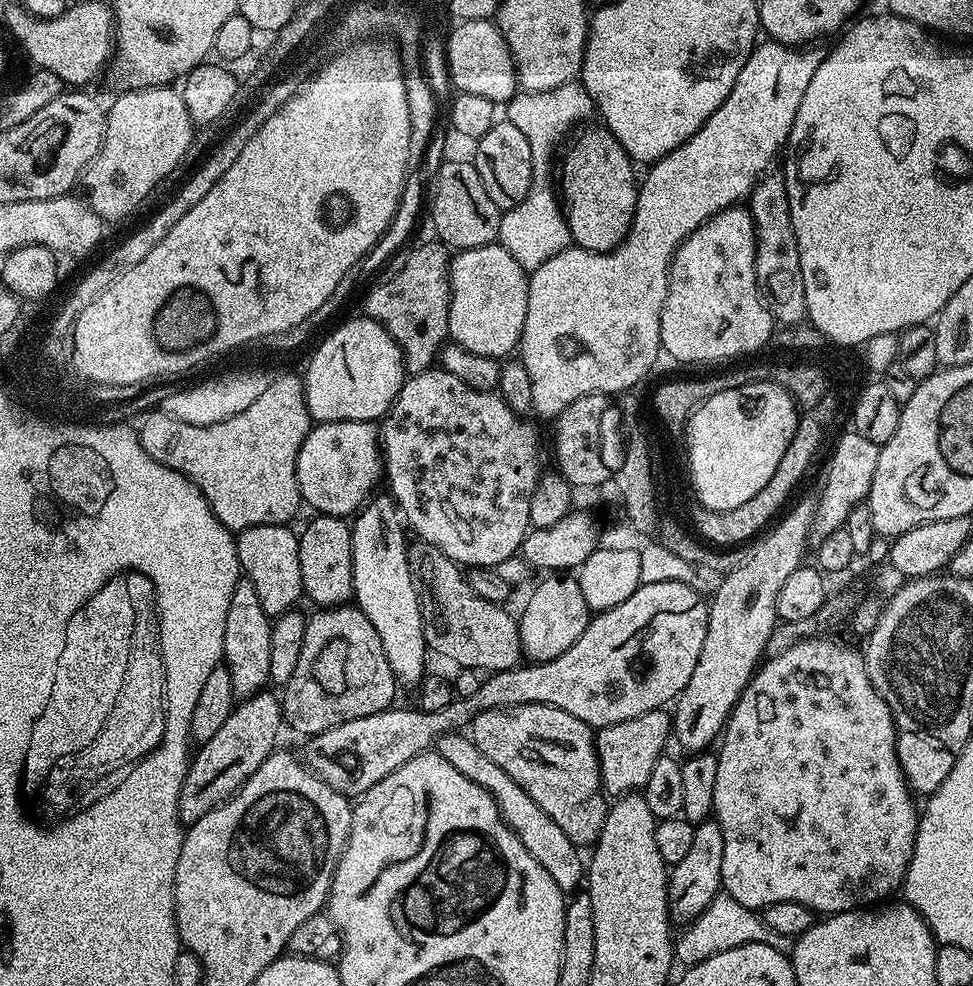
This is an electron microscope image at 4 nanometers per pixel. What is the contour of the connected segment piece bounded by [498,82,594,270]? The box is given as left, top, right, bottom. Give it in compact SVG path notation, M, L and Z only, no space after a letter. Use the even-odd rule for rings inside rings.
M573 82L571 84L563 84L554 90L546 90L545 92L525 92L517 91L516 95L508 101L506 105L506 118L514 126L518 126L518 130L522 130L522 134L526 134L526 142L530 142L530 158L532 159L532 185L526 194L526 198L520 204L515 204L513 208L507 209L500 217L500 235L499 243L504 245L506 250L510 250L510 254L514 254L514 258L526 270L534 270L538 266L542 266L542 262L554 258L554 254L561 252L563 248L569 247L570 237L568 235L568 219L564 217L561 197L552 189L552 168L554 172L554 160L552 164L552 155L556 152L556 143L571 130L575 129L588 116L588 111L593 111L594 105L592 99L589 98L588 92L583 84Z

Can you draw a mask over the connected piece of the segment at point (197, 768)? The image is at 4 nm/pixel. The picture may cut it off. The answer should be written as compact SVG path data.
M261 690L255 692L253 696L241 699L232 709L230 718L226 718L226 723L218 729L218 734L214 734L214 738L203 741L197 747L200 748L197 752L195 749L180 791L180 819L185 825L194 823L198 818L202 818L202 814L214 810L228 800L247 782L250 774L254 774L254 770L258 770L258 766L266 762L269 754L277 751L276 739L280 736L280 728L282 729L282 700L277 693L275 696L268 691Z

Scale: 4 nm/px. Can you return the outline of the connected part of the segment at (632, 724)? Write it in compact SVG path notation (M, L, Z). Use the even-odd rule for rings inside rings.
M656 709L638 718L628 719L627 722L601 728L595 733L600 778L607 795L624 795L625 792L643 789L646 780L650 778L651 767L665 751L664 746L670 740L673 726L671 713L665 709Z

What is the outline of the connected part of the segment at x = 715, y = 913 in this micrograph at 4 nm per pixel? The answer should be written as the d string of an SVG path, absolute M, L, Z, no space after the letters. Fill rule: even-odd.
M727 894L714 897L710 906L706 906L706 910L702 910L702 914L693 918L685 928L688 929L674 940L675 959L679 963L681 960L684 966L706 962L706 958L714 958L714 954L722 954L722 950L734 950L734 946L743 944L765 944L788 954L794 943L793 937L770 930L770 926L766 926L764 919L753 909L742 906L742 902Z

